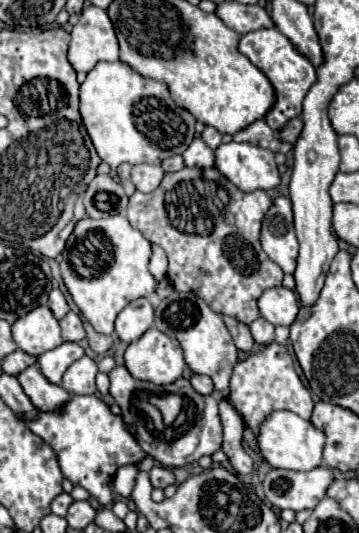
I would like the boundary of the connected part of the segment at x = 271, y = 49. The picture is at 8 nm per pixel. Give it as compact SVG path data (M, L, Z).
M276 28L254 30L254 32L248 32L248 34L240 36L238 52L242 52L258 70L262 70L266 74L266 78L270 80L272 88L274 88L276 102L272 104L272 110L268 110L268 114L264 116L266 124L272 130L278 130L288 120L300 116L302 100L304 100L306 92L310 90L310 86L316 82L316 68L310 64L310 60L306 56L302 56L292 46L292 42L284 34L280 34Z

